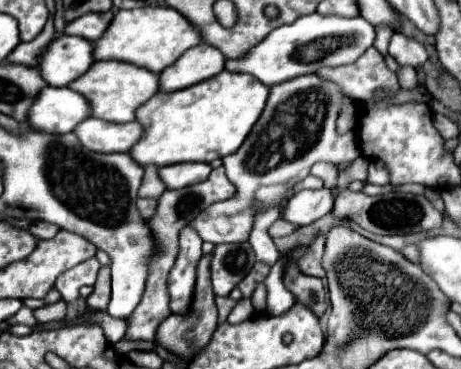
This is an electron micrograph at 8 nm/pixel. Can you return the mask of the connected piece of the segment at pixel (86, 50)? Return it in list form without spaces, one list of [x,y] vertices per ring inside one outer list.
[[[60,35],[40,57],[38,69],[42,79],[52,87],[64,87],[72,79],[86,73],[86,69],[94,63],[92,43],[82,37]]]

